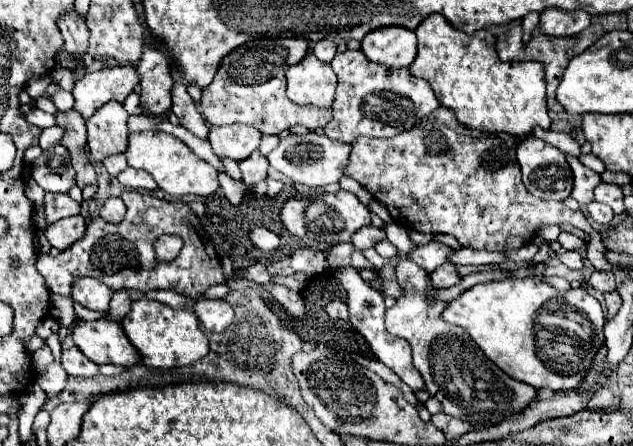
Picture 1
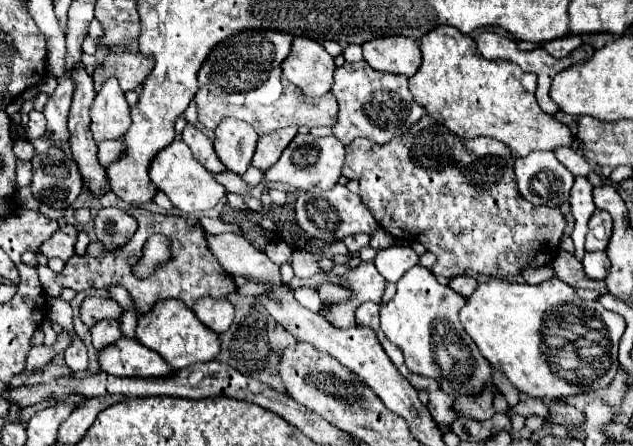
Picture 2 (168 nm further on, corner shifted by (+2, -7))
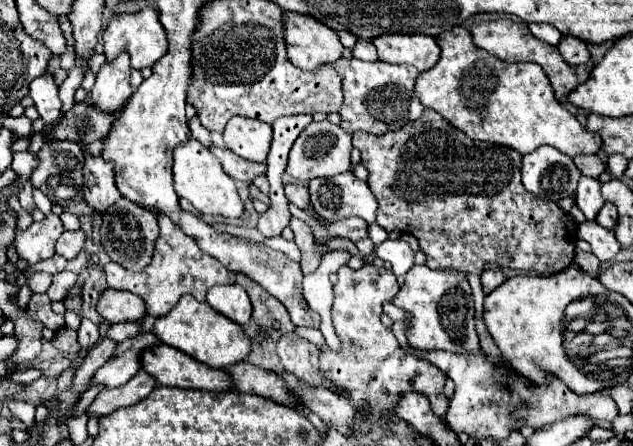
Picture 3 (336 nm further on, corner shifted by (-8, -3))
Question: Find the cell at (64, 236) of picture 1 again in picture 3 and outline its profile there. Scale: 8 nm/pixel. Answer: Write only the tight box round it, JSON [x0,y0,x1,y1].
[55,231,85,259]

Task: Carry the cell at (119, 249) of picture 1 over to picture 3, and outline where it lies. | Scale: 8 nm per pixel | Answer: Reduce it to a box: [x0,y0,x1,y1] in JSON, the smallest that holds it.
[107,213,235,317]

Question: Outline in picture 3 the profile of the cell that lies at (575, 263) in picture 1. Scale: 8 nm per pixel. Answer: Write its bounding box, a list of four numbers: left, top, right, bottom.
[575,177,605,221]

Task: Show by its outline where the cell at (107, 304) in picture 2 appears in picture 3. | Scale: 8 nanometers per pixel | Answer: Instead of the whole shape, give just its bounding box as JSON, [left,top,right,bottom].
[97,289,147,323]

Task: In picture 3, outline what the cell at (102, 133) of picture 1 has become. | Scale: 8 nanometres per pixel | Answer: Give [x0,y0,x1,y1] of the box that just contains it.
[91,53,133,111]

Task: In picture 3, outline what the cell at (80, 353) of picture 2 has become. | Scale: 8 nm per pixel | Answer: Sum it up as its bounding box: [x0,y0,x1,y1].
[77,319,99,349]

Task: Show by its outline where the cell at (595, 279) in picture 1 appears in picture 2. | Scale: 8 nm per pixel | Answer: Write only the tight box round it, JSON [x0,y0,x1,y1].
[583,253,611,281]

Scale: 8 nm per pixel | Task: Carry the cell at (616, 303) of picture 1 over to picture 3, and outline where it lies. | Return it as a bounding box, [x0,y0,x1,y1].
[575,249,599,275]

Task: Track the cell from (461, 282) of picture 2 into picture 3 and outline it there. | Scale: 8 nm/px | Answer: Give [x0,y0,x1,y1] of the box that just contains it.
[481,269,507,293]

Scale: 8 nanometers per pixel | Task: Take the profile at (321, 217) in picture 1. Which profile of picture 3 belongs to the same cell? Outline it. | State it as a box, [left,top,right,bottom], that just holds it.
[309,171,377,223]

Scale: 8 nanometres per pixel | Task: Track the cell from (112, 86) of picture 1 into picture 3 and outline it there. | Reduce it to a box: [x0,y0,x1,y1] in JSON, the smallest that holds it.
[103,7,167,69]

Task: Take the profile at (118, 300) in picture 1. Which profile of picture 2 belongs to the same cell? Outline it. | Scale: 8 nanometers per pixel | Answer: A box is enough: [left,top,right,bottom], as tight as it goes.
[91,319,121,351]

